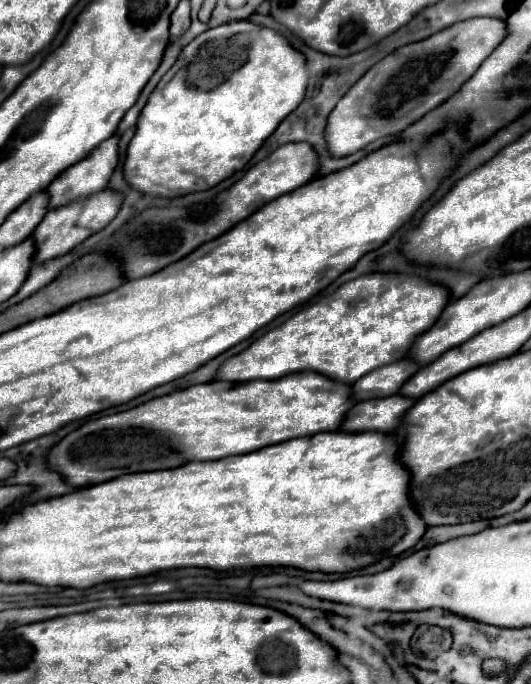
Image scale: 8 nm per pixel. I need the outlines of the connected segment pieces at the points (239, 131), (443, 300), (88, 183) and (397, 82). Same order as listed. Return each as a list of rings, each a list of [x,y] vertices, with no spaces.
[[[231,20],[199,34],[183,48],[177,62],[149,96],[139,116],[137,132],[127,148],[123,166],[125,180],[139,192],[151,196],[183,196],[217,186],[221,180],[245,168],[281,120],[301,104],[305,88],[305,56],[279,32],[251,20]]]
[[[365,274],[361,278],[345,282],[333,294],[323,296],[315,304],[301,308],[281,326],[257,338],[249,348],[225,360],[217,370],[215,380],[227,380],[227,382],[249,382],[259,378],[273,380],[313,370],[335,382],[355,384],[361,376],[369,374],[371,370],[401,360],[403,354],[407,354],[407,350],[411,348],[413,340],[435,324],[447,302],[449,302],[447,288],[429,284],[427,280],[413,280],[403,274]]]
[[[119,134],[101,142],[85,160],[67,168],[49,184],[47,192],[51,196],[49,208],[69,204],[71,200],[95,194],[103,190],[119,164]]]
[[[469,18],[421,40],[397,48],[393,54],[371,66],[337,102],[327,120],[325,142],[335,158],[363,150],[367,144],[397,134],[423,118],[453,96],[481,66],[481,62],[505,40],[505,20],[499,18]]]

